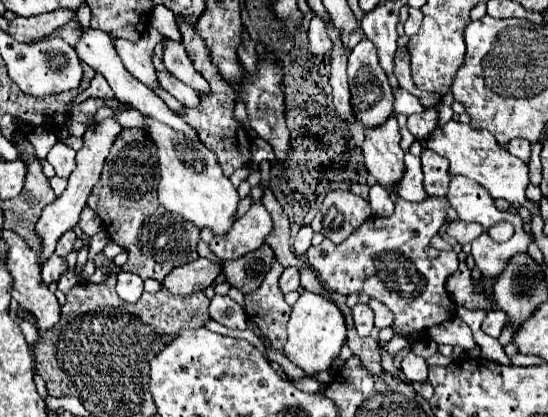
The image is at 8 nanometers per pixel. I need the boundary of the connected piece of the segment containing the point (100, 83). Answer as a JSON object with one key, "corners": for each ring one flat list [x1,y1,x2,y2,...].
{"corners":[[96,72,90,82,89,88,79,94,79,96,77,96,75,100,73,100,73,102,67,107,68,114,71,114,71,111,75,105,80,104,88,98,100,98,104,100,113,97,115,97,113,91,104,76,99,74,99,72]]}

